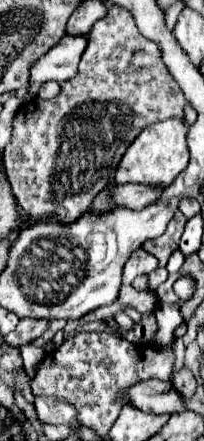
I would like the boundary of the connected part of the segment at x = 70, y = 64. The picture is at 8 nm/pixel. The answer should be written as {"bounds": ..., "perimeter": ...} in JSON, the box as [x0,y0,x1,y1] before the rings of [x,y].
{"bounds":[29,36,87,98],"perimeter":[[[65,36],[57,46],[51,48],[39,62],[31,68],[31,88],[29,96],[33,98],[39,86],[47,80],[63,82],[77,74],[79,60],[87,48],[87,36]]]}

